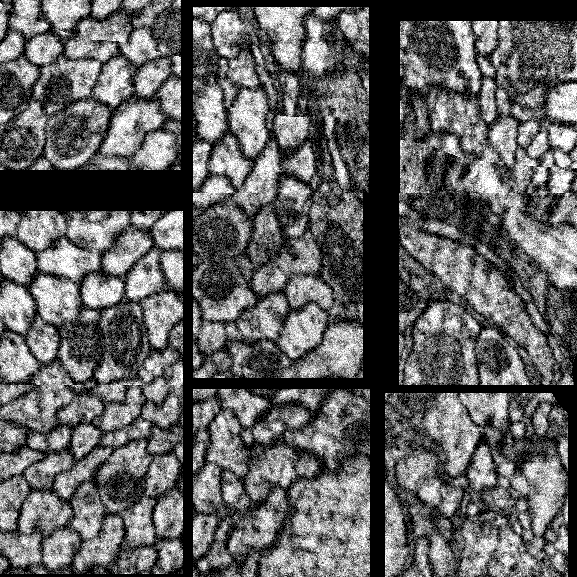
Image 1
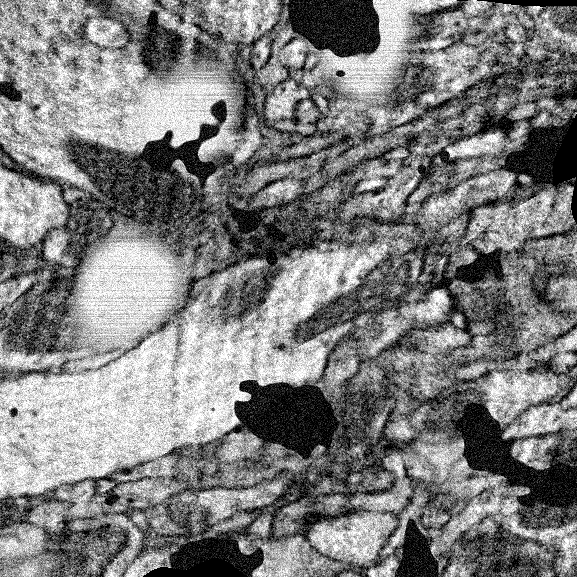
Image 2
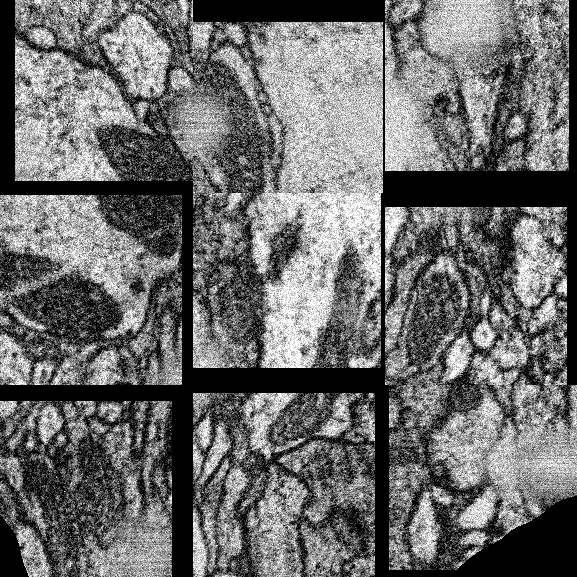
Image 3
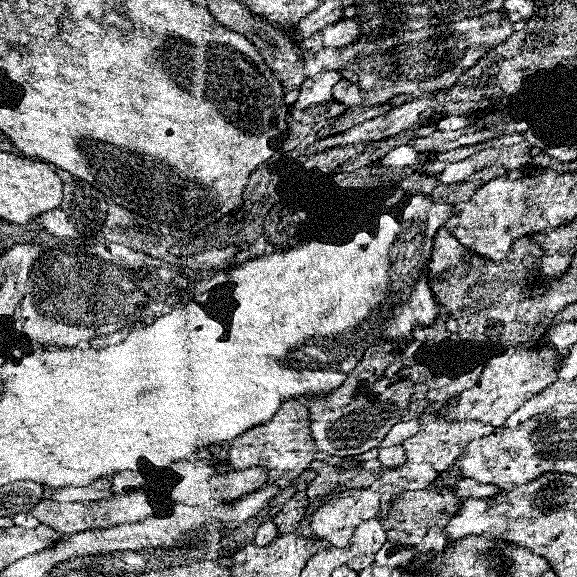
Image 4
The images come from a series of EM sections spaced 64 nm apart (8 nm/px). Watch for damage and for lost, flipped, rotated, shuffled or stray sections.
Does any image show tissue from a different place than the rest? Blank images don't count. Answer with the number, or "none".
1

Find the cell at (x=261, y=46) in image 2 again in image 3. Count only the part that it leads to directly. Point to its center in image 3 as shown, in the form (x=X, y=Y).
(x=43, y=372)

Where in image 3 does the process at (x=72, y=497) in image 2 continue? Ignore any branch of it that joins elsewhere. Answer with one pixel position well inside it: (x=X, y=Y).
(x=408, y=7)

